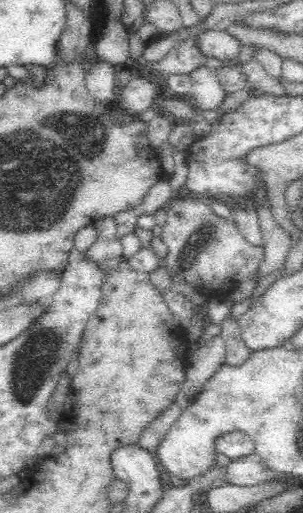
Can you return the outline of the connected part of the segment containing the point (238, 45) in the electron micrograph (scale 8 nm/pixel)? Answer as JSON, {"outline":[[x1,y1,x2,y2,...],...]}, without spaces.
{"outline":[[223,28,209,29,201,36,200,50,208,56,214,56,221,60,236,62,236,57,243,47,242,41]]}

